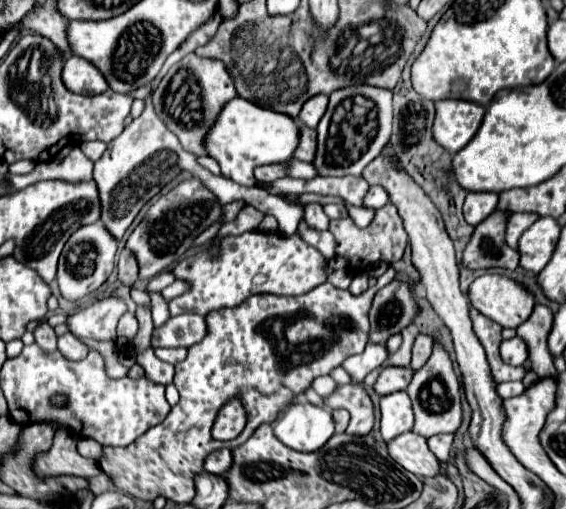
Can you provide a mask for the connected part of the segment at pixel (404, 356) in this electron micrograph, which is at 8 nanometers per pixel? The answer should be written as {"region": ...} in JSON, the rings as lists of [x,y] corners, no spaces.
{"region":[[[403,330],[401,334],[403,334],[403,344],[401,344],[401,348],[399,348],[395,354],[391,354],[383,366],[399,366],[399,368],[409,366],[409,362],[411,362],[411,346],[413,346],[415,336],[409,334],[407,330]]]}

